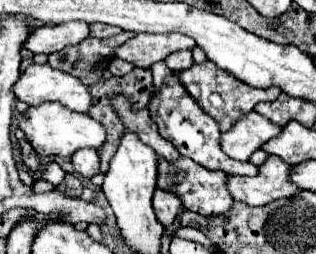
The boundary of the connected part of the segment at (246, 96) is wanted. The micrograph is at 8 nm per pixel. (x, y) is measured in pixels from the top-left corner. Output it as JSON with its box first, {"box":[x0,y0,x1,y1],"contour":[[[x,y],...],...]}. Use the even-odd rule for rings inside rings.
{"box":[179,60,281,132],"contour":[[[205,60],[203,64],[193,64],[191,68],[179,72],[179,78],[181,78],[181,84],[187,88],[187,92],[193,96],[193,100],[219,124],[221,132],[229,130],[243,114],[251,112],[255,104],[273,102],[281,94],[281,90],[275,86],[263,90],[263,88],[253,88],[245,82],[239,82],[233,74],[227,74],[225,70],[221,70],[209,60]]]}

